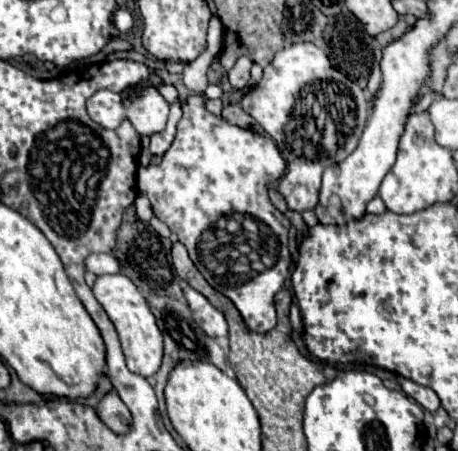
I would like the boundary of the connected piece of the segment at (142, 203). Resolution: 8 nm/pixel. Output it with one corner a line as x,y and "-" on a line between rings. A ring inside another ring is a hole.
138,195
138,199
136,199
136,213
138,213
138,219
140,221
144,221
144,223
148,223
150,219
152,219
152,207
150,207
150,201
144,197
144,195

